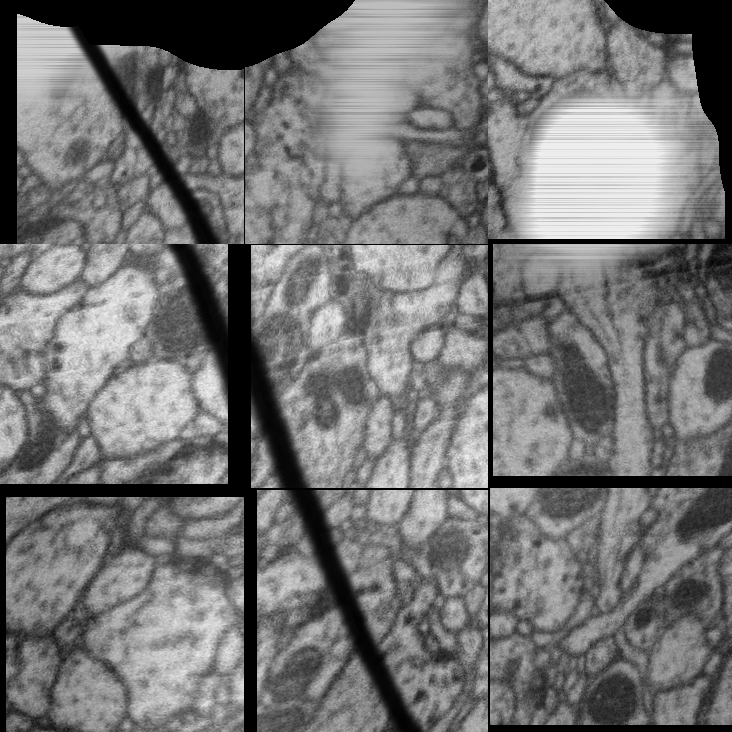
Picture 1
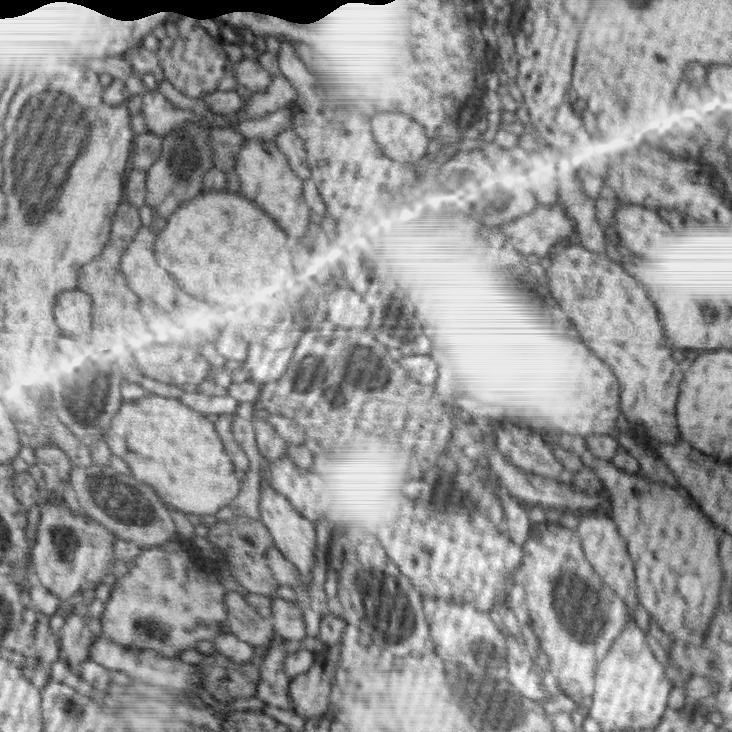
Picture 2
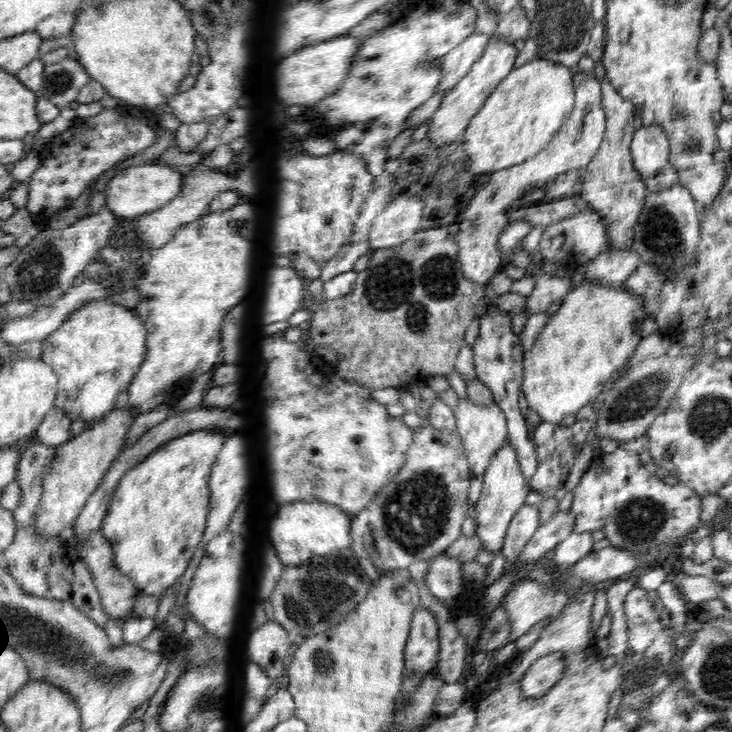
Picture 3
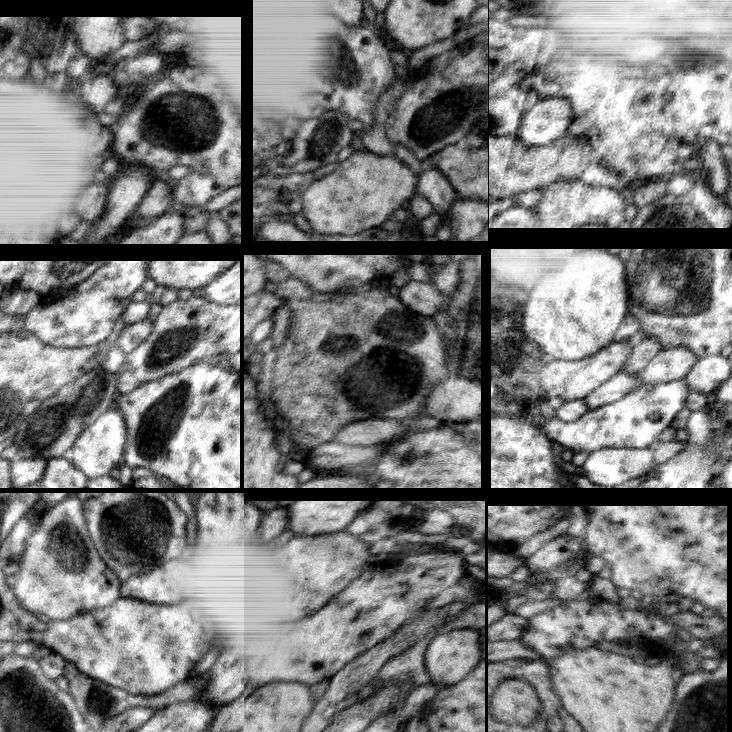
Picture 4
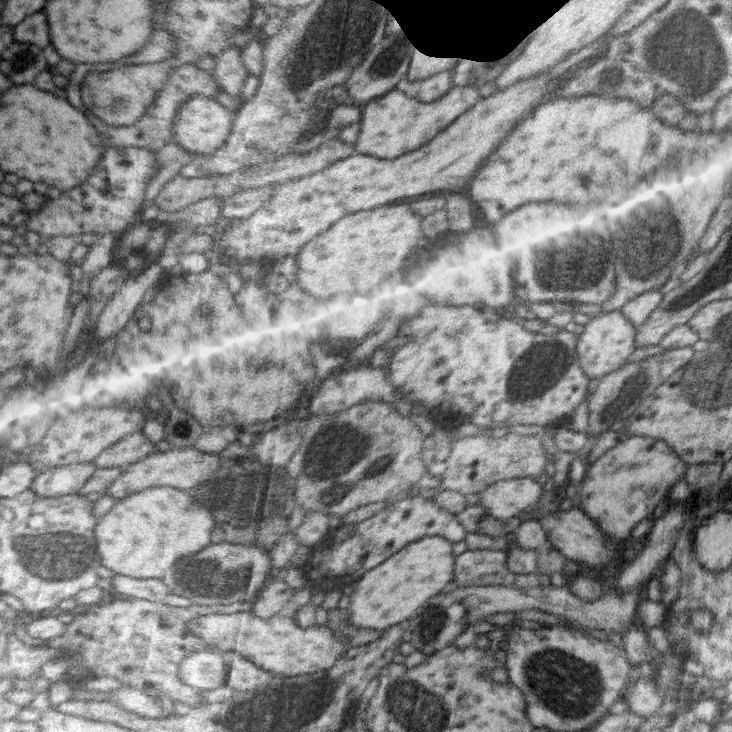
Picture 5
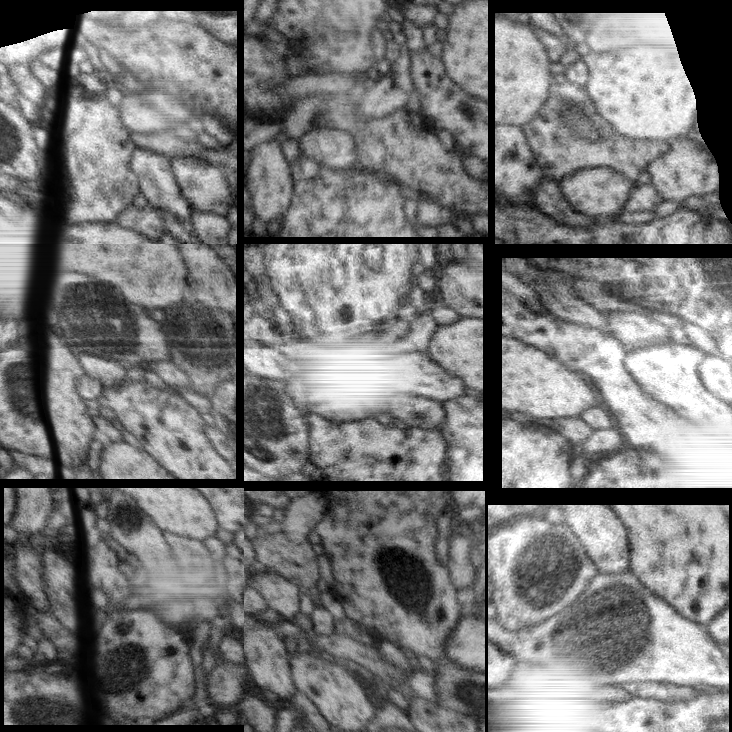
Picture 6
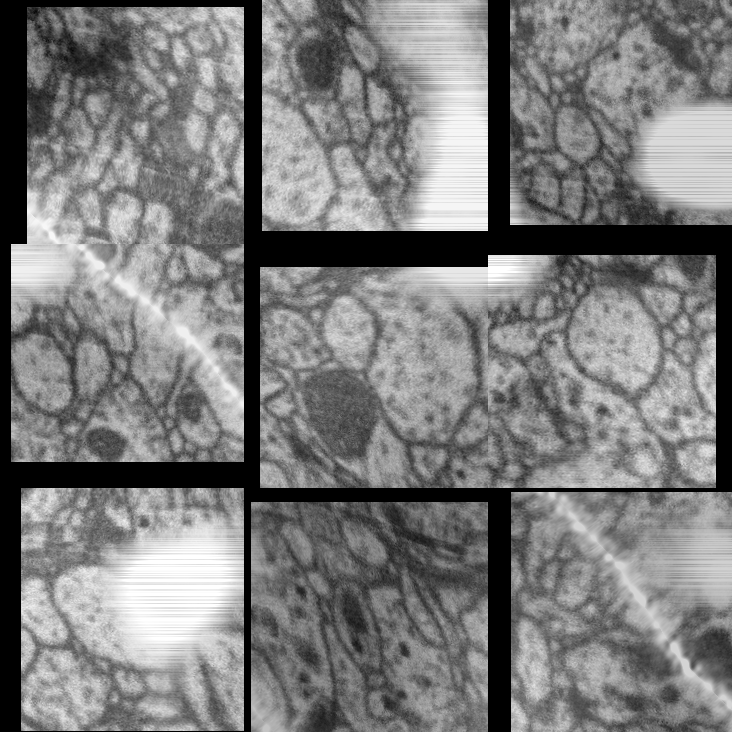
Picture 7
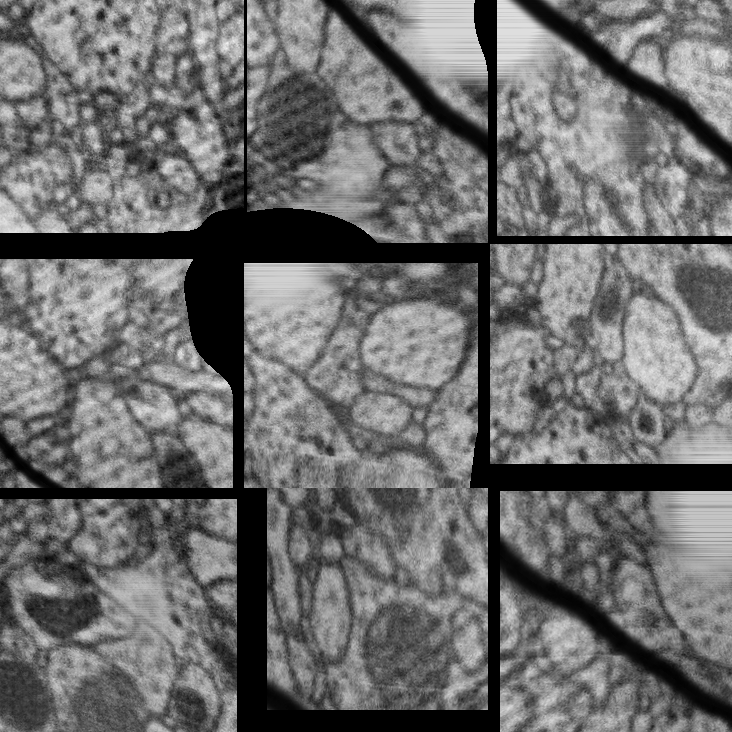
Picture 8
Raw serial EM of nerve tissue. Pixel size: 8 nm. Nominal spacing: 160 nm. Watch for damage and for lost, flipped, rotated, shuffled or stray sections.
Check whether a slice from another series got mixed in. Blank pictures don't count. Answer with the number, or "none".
none

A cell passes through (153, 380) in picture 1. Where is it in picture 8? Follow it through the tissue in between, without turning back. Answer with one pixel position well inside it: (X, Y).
(5, 370)

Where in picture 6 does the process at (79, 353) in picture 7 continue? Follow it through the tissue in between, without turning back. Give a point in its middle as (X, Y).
(35, 500)

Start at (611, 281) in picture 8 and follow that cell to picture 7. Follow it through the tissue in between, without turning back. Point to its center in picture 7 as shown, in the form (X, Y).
(196, 422)

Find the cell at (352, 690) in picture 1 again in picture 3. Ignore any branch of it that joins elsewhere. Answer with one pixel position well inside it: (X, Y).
(338, 692)

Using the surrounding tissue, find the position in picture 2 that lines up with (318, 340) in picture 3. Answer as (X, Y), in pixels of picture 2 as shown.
(451, 429)

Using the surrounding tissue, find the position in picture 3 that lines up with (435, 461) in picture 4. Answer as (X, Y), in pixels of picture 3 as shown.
(316, 242)

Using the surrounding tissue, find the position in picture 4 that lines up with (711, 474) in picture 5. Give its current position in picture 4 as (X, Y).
(2, 315)

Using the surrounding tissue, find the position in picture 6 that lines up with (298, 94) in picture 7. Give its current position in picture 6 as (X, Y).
(109, 208)

